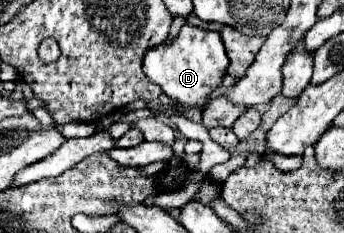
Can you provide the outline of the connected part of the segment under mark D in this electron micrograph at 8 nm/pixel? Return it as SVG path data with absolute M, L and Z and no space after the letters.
M183 24L181 32L173 40L151 48L143 58L143 72L147 74L147 78L153 84L159 84L161 90L183 108L203 108L209 92L221 84L227 66L229 58L225 54L221 34L191 24Z

